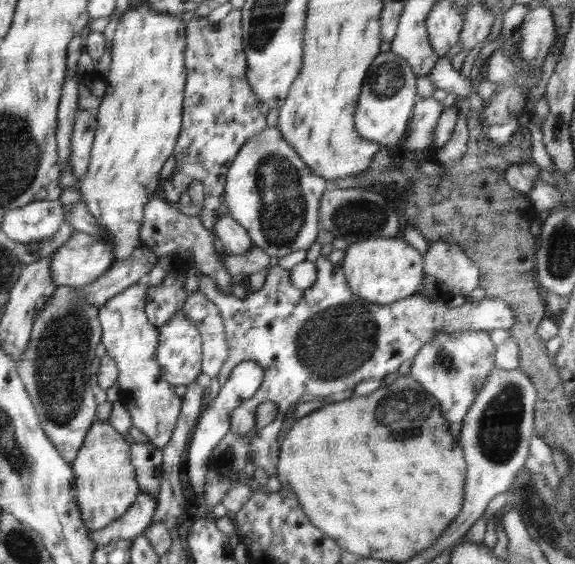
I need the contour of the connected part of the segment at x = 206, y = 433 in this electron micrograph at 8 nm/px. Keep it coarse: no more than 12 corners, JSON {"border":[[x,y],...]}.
{"border":[[261,365],[232,370],[197,419],[185,463],[204,493],[209,456],[230,430],[230,413],[260,387]]}

